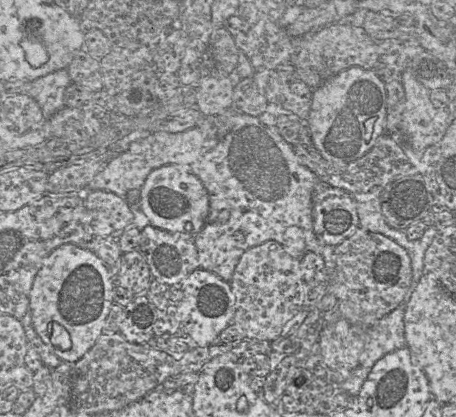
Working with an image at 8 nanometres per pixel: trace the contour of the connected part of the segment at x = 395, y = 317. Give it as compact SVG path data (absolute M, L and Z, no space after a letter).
M430 226L418 239L409 239L403 230L395 229L389 229L388 236L367 229L357 229L355 233L346 236L337 233L337 236L324 235L323 238L319 238L318 233L313 229L313 235L317 237L318 241L334 246L332 263L335 264L335 270L330 273L328 291L336 297L336 307L340 315L354 325L368 327L359 363L343 382L338 385L332 384L337 390L342 390L355 399L373 365L385 354L406 346L404 307L424 273L424 256L437 234L438 230L434 226Z

